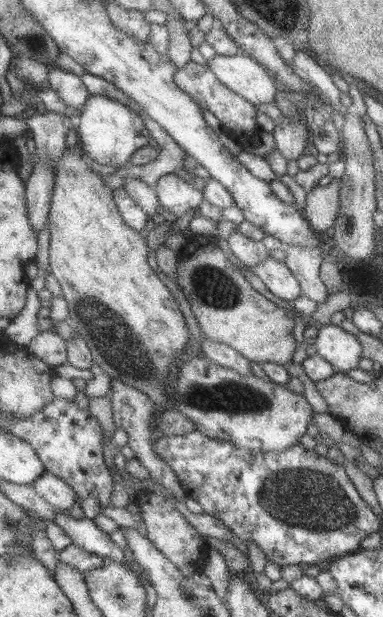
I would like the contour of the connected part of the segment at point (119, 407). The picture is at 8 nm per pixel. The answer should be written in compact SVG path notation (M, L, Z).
M112 378L110 380L110 387L105 397L110 399L110 407L112 411L112 421L115 427L119 427L128 436L126 446L128 446L134 452L134 459L137 459L142 467L148 471L149 479L152 480L156 485L160 485L164 489L166 495L170 495L177 501L183 501L187 496L185 491L180 487L180 482L175 477L175 473L171 471L170 466L167 465L163 459L160 459L152 451L152 441L149 437L153 431L150 428L150 421L152 421L152 413L154 413L154 403L147 397L142 391L134 389L120 380Z

